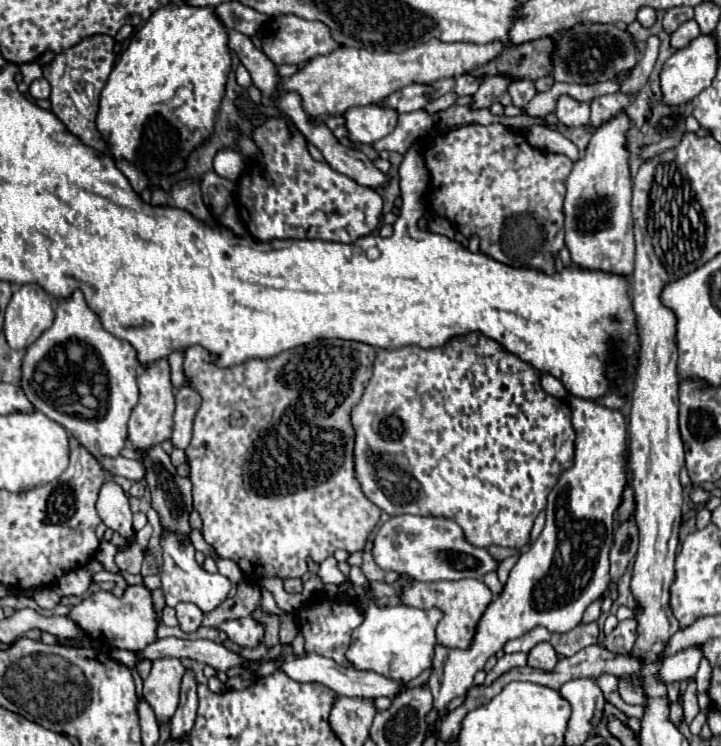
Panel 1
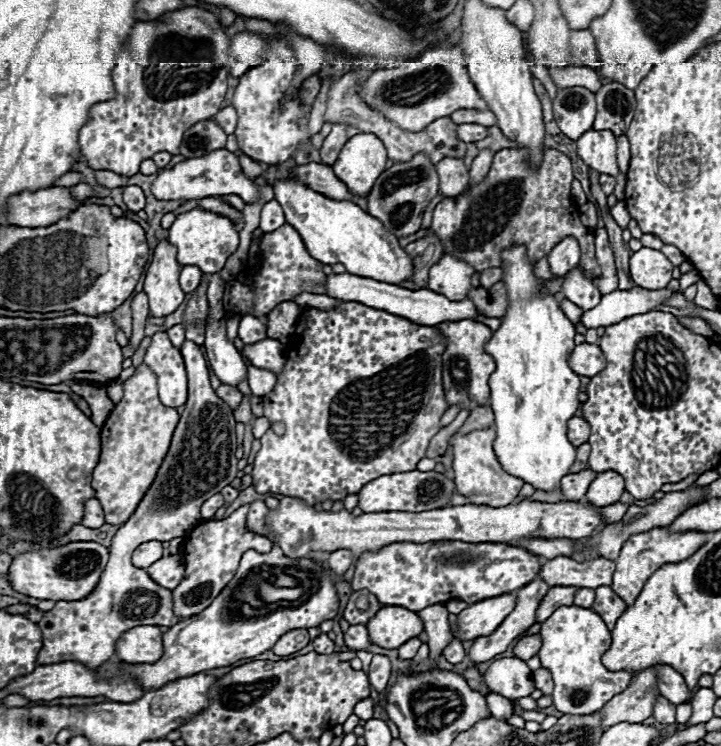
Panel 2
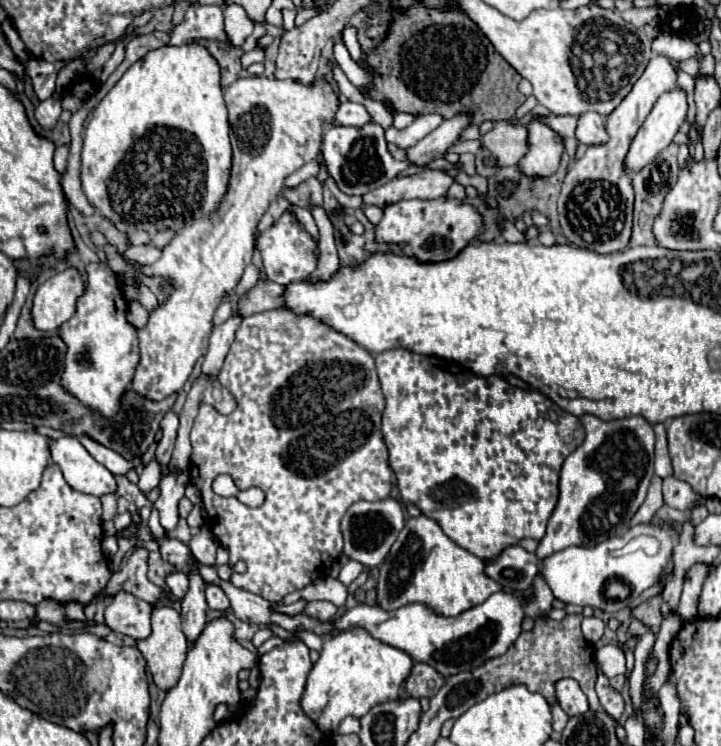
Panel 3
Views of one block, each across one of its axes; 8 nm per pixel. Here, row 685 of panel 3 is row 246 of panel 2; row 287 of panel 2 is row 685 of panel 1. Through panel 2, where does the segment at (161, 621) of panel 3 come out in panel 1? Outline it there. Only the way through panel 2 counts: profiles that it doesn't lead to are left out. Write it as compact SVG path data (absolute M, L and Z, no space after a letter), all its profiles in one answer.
M158 658L152 662L150 676L144 680L144 698L152 706L158 722L166 722L174 716L182 674L184 666L178 658Z

